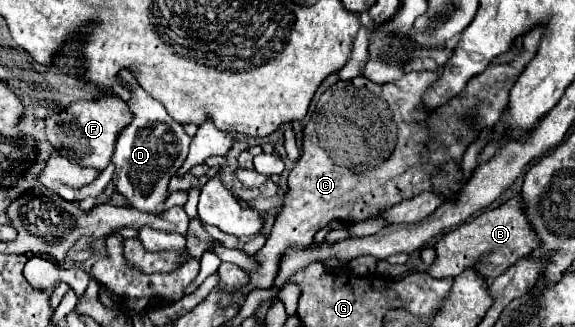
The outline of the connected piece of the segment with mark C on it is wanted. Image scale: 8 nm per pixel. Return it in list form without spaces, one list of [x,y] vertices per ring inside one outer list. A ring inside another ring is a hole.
[[[534,28],[532,34],[524,36],[522,48],[518,50],[518,54],[514,56],[512,62],[490,64],[486,68],[486,72],[474,76],[468,82],[468,88],[464,88],[456,98],[452,98],[442,108],[434,110],[430,116],[426,116],[420,110],[420,102],[422,102],[422,96],[428,90],[428,86],[438,80],[436,72],[408,72],[400,80],[384,82],[384,84],[378,84],[378,82],[372,82],[364,76],[358,76],[352,80],[338,80],[332,88],[328,88],[322,94],[322,98],[318,100],[316,110],[310,116],[308,124],[304,126],[302,154],[288,176],[290,192],[286,194],[286,204],[284,204],[282,212],[278,214],[266,244],[256,254],[258,268],[254,272],[248,272],[248,284],[243,292],[249,293],[252,288],[264,288],[264,290],[272,288],[284,252],[288,248],[310,246],[314,234],[318,230],[322,230],[328,222],[350,224],[348,220],[356,220],[356,222],[366,220],[384,208],[390,208],[402,200],[414,198],[414,196],[430,190],[432,188],[430,180],[432,180],[434,172],[438,172],[438,164],[444,164],[446,160],[456,160],[460,164],[466,148],[476,140],[478,128],[494,126],[500,120],[500,114],[504,112],[504,108],[508,104],[508,100],[506,100],[508,90],[516,82],[520,72],[526,68],[526,64],[536,56],[542,34],[544,34],[544,28]],[[466,114],[480,114],[480,116],[476,116],[476,128],[468,126]]]

